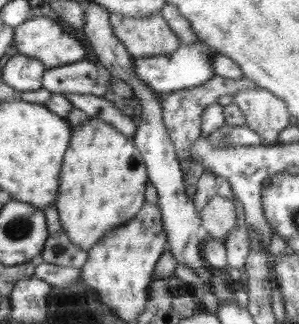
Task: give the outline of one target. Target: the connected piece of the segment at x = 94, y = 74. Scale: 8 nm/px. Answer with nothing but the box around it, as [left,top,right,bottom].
[42,59,111,96]

